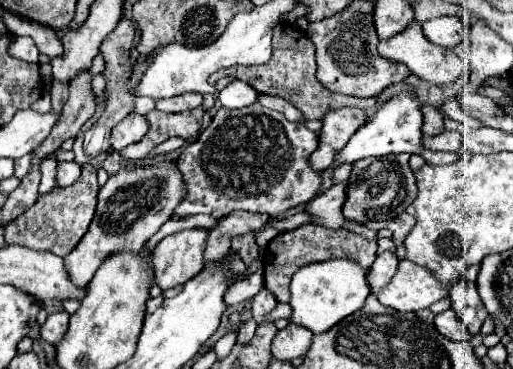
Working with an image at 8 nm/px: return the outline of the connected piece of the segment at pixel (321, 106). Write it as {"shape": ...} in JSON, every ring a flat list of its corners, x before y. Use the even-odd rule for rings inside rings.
{"shape":[[282,23,274,27,272,57,270,57,268,63,264,63,260,67,220,69,214,75,210,75,210,83,214,85,222,77,234,77,234,79,246,81,258,93,278,95,278,97,286,99,288,103,292,103,306,119,322,119,328,111,338,109,338,107,348,107,348,105,362,107,362,109,370,109,370,107,376,105,376,97,370,97,370,99,360,99,360,97,350,97,350,95,334,97,334,93,330,89,322,87,322,83,316,79,316,49,314,49,314,43,306,37,304,31,288,33,286,25,282,25],[256,81,258,81,258,85,254,85]]}

